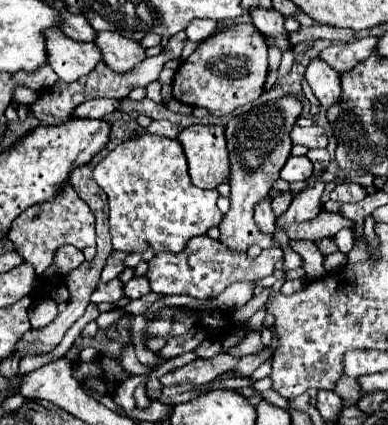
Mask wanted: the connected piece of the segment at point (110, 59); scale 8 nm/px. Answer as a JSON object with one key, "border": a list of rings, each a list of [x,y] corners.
{"border":[[[101,31],[97,33],[95,45],[103,53],[103,61],[115,71],[115,73],[127,73],[139,61],[145,59],[145,47],[139,43],[111,31]]]}

